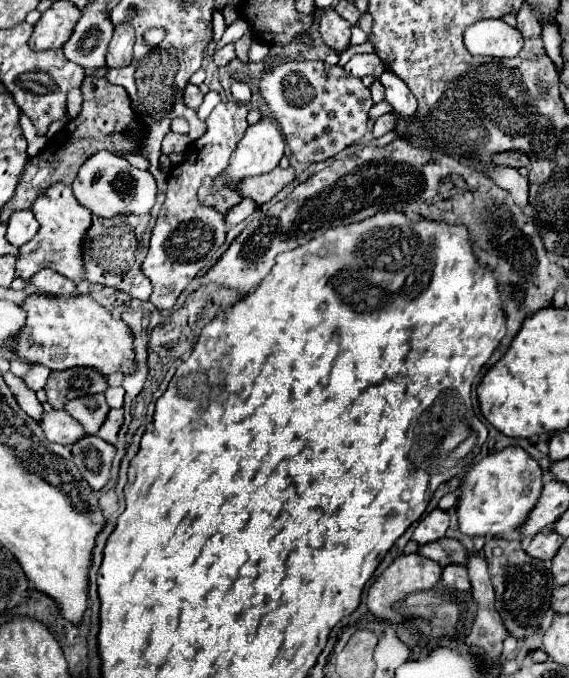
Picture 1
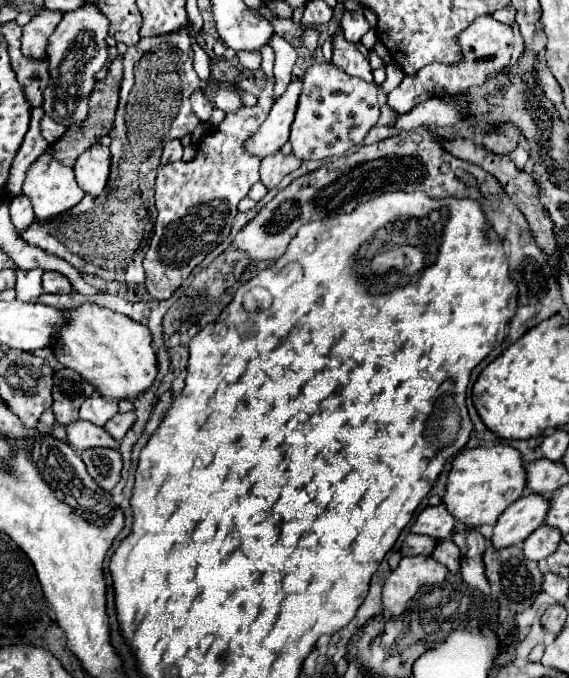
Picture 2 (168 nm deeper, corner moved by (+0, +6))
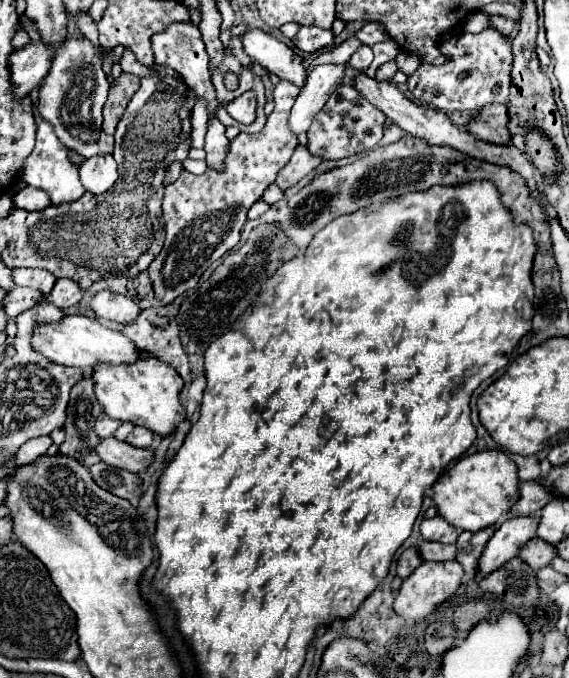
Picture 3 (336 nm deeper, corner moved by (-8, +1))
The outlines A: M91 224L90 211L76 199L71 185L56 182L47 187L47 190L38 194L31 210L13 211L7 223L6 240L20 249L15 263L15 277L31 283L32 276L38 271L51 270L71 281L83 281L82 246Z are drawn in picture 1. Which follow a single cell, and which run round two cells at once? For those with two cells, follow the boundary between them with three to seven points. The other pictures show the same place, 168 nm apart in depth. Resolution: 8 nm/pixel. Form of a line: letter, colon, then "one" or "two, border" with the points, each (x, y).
A: two, border (31, 210), (38, 228), (19, 247)

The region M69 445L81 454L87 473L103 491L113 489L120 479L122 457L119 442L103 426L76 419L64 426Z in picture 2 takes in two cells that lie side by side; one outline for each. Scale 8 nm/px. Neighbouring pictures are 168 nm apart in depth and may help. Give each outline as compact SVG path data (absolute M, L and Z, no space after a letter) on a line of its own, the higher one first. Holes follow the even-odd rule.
M76 419L69 422L69 425L64 428L67 442L76 452L81 453L95 447L119 449L119 442L114 441L113 437L103 429L103 426L93 425L83 419Z
M95 447L81 452L82 461L86 464L87 473L96 481L103 491L113 489L120 479L122 457L119 449L111 447Z

